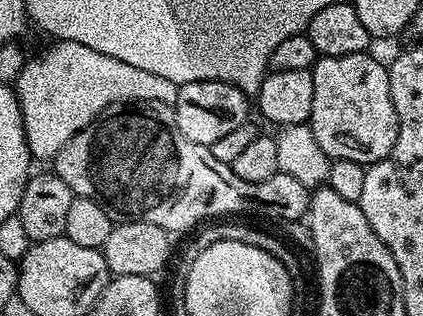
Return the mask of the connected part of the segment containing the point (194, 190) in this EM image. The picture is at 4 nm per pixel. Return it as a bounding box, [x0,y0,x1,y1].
[52,102,311,236]

